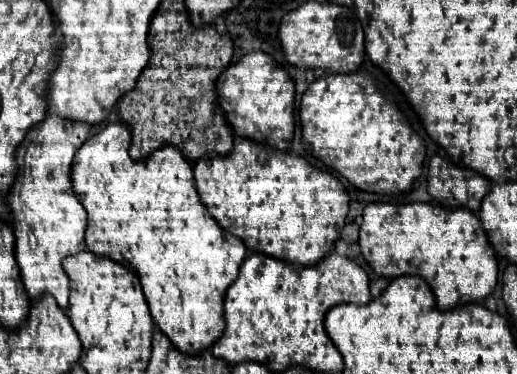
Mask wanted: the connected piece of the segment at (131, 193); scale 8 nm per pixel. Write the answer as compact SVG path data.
M124 121L106 123L76 151L72 161L72 183L76 197L88 213L86 245L96 255L106 255L124 263L124 267L136 269L156 327L172 339L176 349L200 353L222 335L224 291L234 283L246 257L246 247L236 235L218 227L216 219L212 219L208 209L200 203L192 165L176 147L166 145L154 151L146 161L134 161L128 155L130 137L132 131Z

